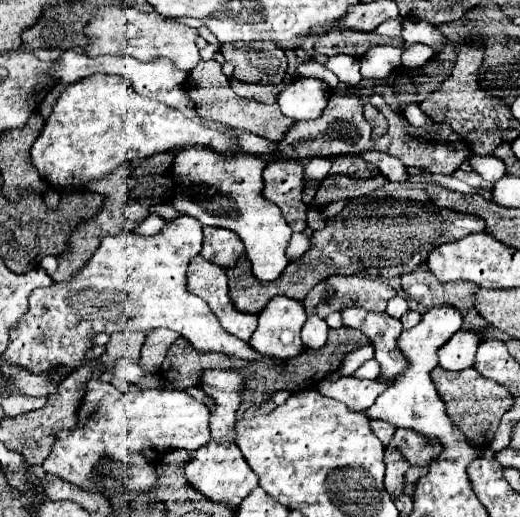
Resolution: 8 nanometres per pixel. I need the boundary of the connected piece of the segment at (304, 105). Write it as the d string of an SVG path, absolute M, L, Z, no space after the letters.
M299 77L283 85L281 93L277 95L277 105L283 111L283 115L305 121L305 119L317 119L323 109L327 107L331 95L331 87L319 79Z

